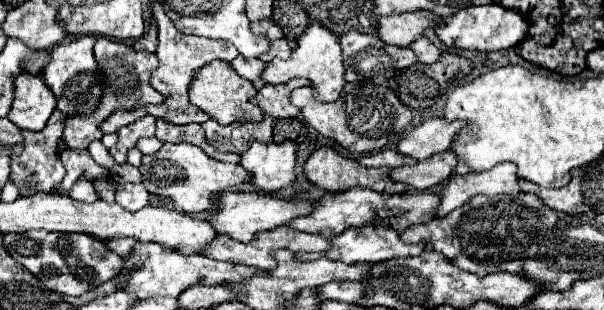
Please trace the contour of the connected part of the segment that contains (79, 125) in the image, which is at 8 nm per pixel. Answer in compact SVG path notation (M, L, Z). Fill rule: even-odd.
M97 112L93 116L67 116L63 140L69 148L87 148L91 140L101 138L99 122L107 112Z

